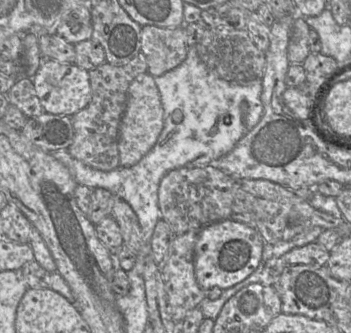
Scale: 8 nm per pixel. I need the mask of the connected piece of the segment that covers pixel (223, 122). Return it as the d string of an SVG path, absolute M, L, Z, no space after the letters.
M188 46L185 60L174 69L154 77L154 80L163 106L164 126L156 144L137 164L130 167L119 166L111 171L102 171L75 159L70 155L68 149L50 152L55 159L67 167L78 185L84 185L91 189L104 188L109 190L114 197L126 201L138 217L144 243L150 243L155 225L162 218L158 205L158 189L161 179L169 171L184 167L197 157L209 156L212 161L223 157L259 122L264 111L261 101L261 80L238 84L220 78L201 61L196 46Z

